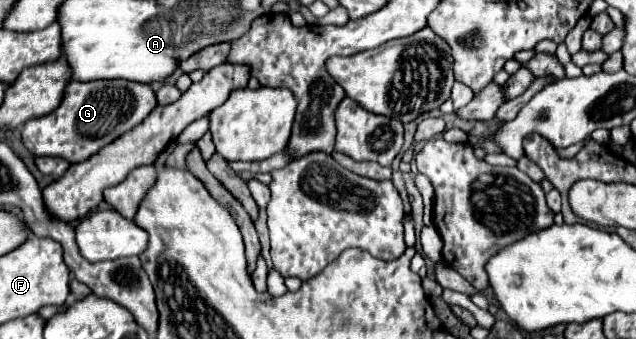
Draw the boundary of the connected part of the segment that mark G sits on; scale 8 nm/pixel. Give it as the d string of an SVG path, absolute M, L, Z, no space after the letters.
M113 79L113 81L71 81L61 105L23 125L23 145L33 155L61 157L69 163L89 159L93 153L113 143L117 137L139 125L157 105L151 85Z

